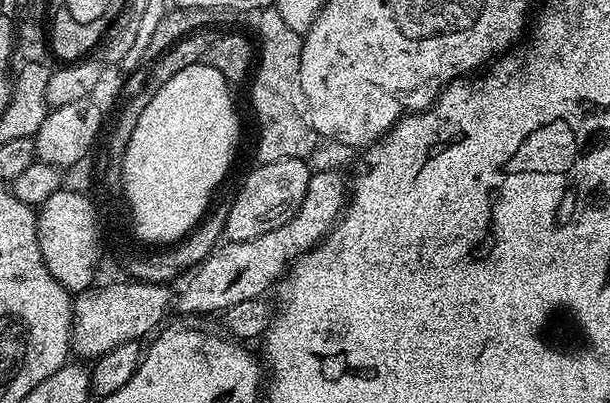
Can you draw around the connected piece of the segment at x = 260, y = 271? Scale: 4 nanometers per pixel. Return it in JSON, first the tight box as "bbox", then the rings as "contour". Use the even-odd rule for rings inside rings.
{"bbox":[174,169,349,315],"contour":[[[323,169],[320,173],[319,170],[312,172],[305,199],[301,207],[297,207],[293,219],[289,219],[289,223],[281,223],[281,227],[273,231],[265,231],[265,235],[257,235],[257,239],[224,240],[216,245],[211,254],[200,265],[195,266],[190,276],[182,282],[183,290],[174,294],[174,312],[179,312],[179,315],[222,315],[236,303],[260,300],[270,285],[272,288],[283,280],[297,258],[314,249],[331,232],[348,200],[349,181],[346,176],[343,178],[335,169]]]}

